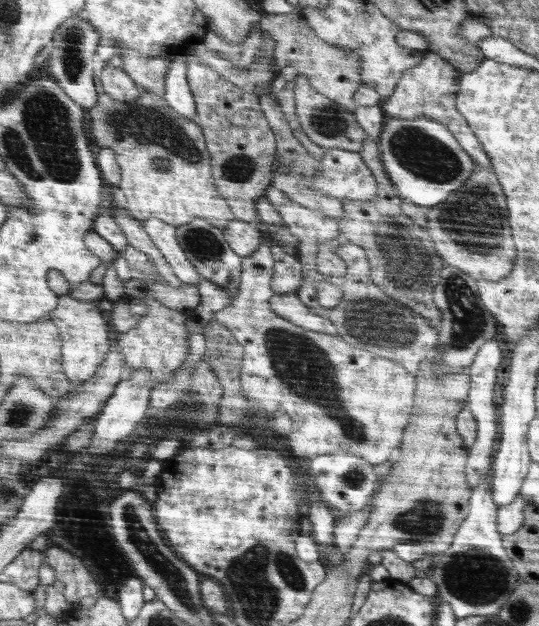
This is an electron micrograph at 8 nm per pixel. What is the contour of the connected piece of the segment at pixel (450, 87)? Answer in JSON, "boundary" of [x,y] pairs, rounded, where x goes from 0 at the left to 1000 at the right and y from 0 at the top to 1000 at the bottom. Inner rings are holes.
{"boundary":[[[794,83],[785,97],[750,113],[722,160],[707,163],[705,169],[718,188],[759,192],[774,187],[798,187],[813,192],[814,196],[840,211],[842,220],[857,230],[857,235],[874,248],[885,264],[913,273],[909,251],[889,228],[887,219],[868,201],[866,192],[848,177],[846,157],[853,142],[852,128],[852,112],[844,110],[816,88]]]}

